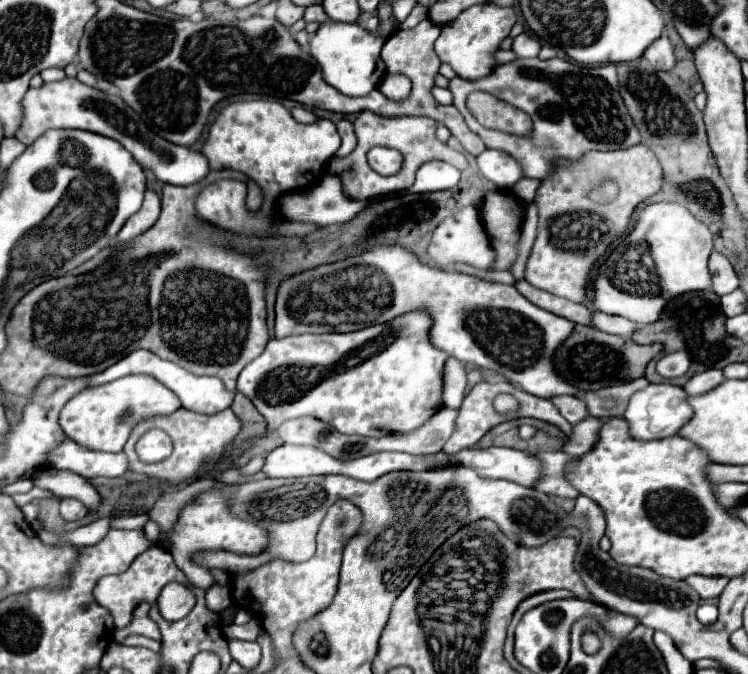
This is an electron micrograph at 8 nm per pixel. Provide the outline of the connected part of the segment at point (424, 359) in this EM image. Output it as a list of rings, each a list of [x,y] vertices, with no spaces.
[[[405,313],[401,317],[395,317],[395,321],[387,321],[385,325],[371,325],[367,329],[359,329],[359,331],[351,331],[351,333],[325,333],[325,335],[289,335],[283,339],[269,339],[265,351],[251,361],[239,375],[237,379],[237,391],[241,391],[243,395],[247,395],[249,399],[253,399],[253,405],[259,409],[259,413],[263,413],[265,421],[267,421],[267,429],[273,431],[277,429],[281,423],[285,423],[287,419],[295,419],[300,416],[313,416],[331,425],[340,433],[345,435],[365,435],[365,437],[385,437],[389,433],[409,433],[413,429],[419,429],[425,421],[429,421],[429,417],[433,417],[433,413],[437,413],[437,409],[441,409],[443,401],[441,401],[441,393],[443,393],[443,367],[445,361],[449,359],[449,355],[437,347],[433,347],[433,343],[429,341],[429,331],[433,327],[433,319],[429,317],[429,313]]]

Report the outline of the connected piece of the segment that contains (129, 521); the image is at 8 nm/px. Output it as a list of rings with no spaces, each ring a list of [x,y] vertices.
[[[148,513],[135,515],[131,517],[115,517],[111,520],[111,529],[142,529],[145,523],[149,521],[150,517]]]

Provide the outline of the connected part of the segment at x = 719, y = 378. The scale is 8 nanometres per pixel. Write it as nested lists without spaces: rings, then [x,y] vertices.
[[[707,369],[695,377],[691,377],[683,389],[689,393],[689,395],[703,395],[703,393],[709,393],[711,389],[715,389],[717,385],[721,385],[725,381],[725,375],[721,369]]]

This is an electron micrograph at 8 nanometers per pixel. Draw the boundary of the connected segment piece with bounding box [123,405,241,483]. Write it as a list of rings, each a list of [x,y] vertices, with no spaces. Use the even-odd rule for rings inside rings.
[[[230,405],[227,409],[211,416],[180,408],[171,415],[155,416],[153,419],[147,419],[141,425],[137,425],[123,451],[129,457],[129,469],[131,471],[139,471],[139,473],[145,473],[149,477],[163,479],[167,483],[171,483],[171,481],[173,483],[183,483],[187,479],[195,479],[195,475],[201,471],[203,457],[215,457],[215,459],[221,457],[233,445],[233,439],[235,439],[235,435],[239,433],[240,429],[241,422],[231,410]],[[149,429],[163,429],[171,437],[171,441],[173,441],[171,457],[167,457],[159,463],[143,463],[143,461],[137,459],[135,443]]]

